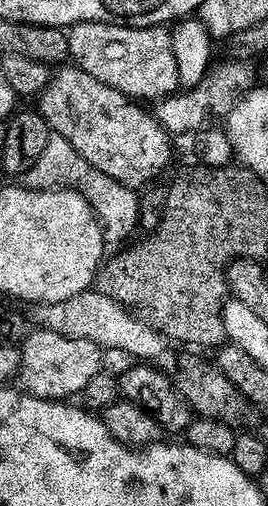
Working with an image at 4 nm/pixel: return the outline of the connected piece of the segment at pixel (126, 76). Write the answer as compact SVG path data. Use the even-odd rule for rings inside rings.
M114 21L80 22L70 30L73 60L85 73L139 103L161 101L158 93L166 94L166 89L178 93L170 61L166 61L166 69L162 69L162 61L158 61L158 69L146 69L146 65L142 65L142 61L151 61L151 53L146 53L146 49L150 49L150 41L146 41L144 30L130 33L132 28L131 25Z

